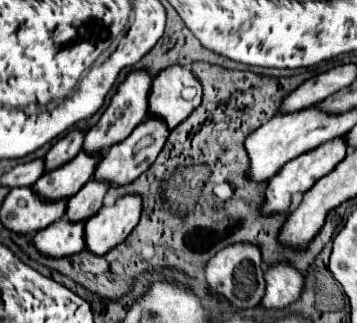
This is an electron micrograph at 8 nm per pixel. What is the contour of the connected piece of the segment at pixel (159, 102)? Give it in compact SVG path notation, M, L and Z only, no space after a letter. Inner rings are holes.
M171 66L151 84L147 96L147 118L159 116L167 128L179 126L201 102L201 86L187 66Z

